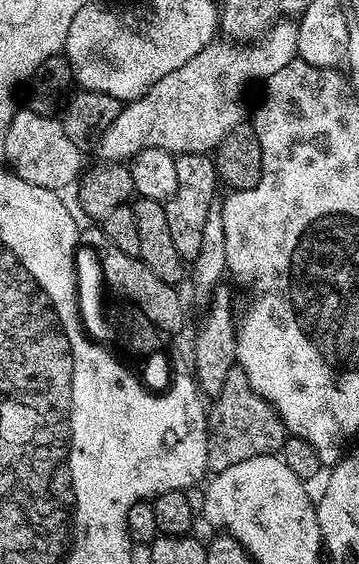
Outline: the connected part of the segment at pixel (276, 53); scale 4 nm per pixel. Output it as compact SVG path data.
M285 18L277 20L263 36L253 39L251 42L245 43L241 46L236 42L224 42L228 44L220 44L221 42L213 42L198 54L194 54L194 58L190 58L184 65L178 66L178 70L170 70L170 74L166 74L166 78L162 78L158 82L154 82L154 86L150 86L150 90L146 94L142 94L142 98L137 100L129 100L123 105L118 114L118 118L114 118L114 122L110 122L110 126L100 135L100 142L98 145L99 159L104 162L128 162L133 156L139 154L142 150L147 148L161 148L173 154L183 154L186 152L198 152L201 154L215 153L216 148L222 142L222 138L226 138L226 134L230 134L230 130L234 130L234 126L245 123L246 112L244 116L244 91L251 86L255 80L259 82L266 82L274 74L278 74L278 70L282 70L282 66L286 66L291 60L297 59L296 55L296 27L297 21L292 18Z

